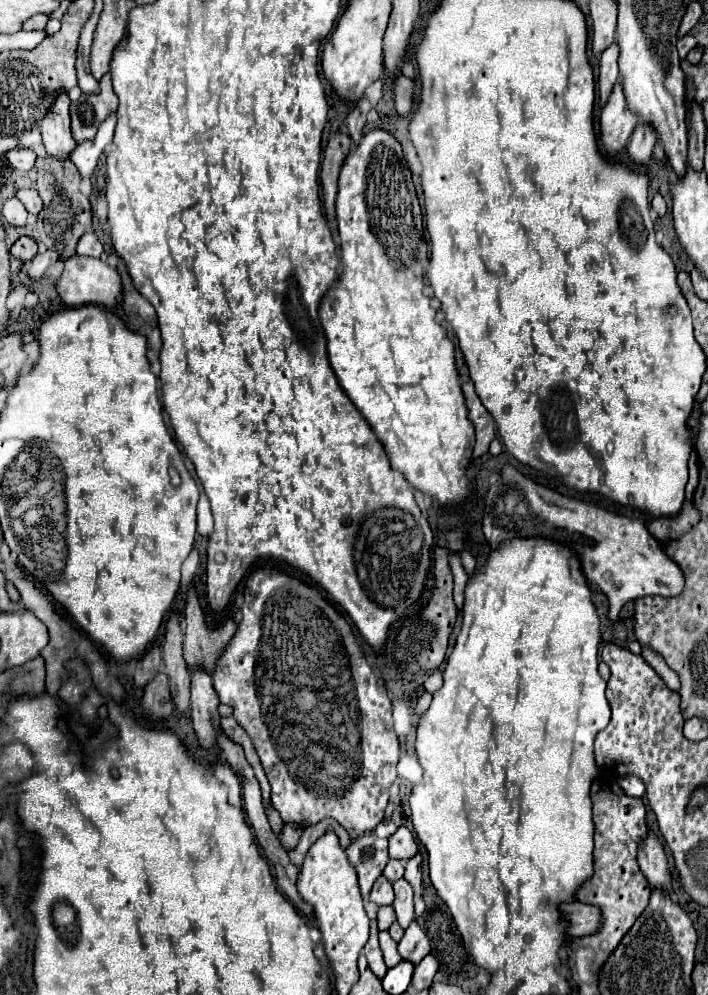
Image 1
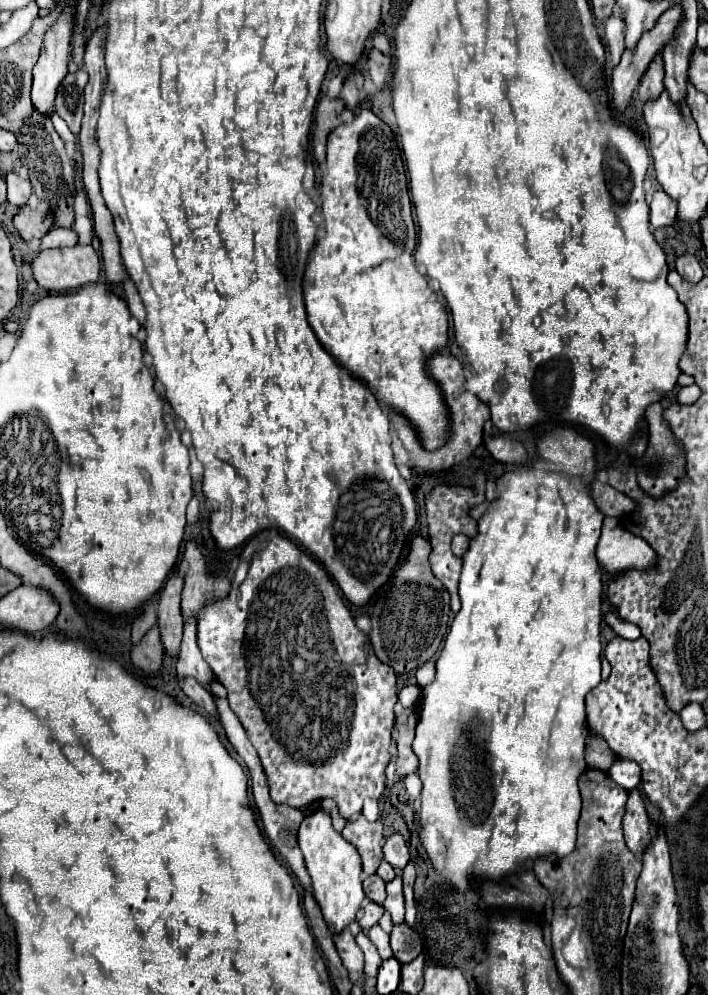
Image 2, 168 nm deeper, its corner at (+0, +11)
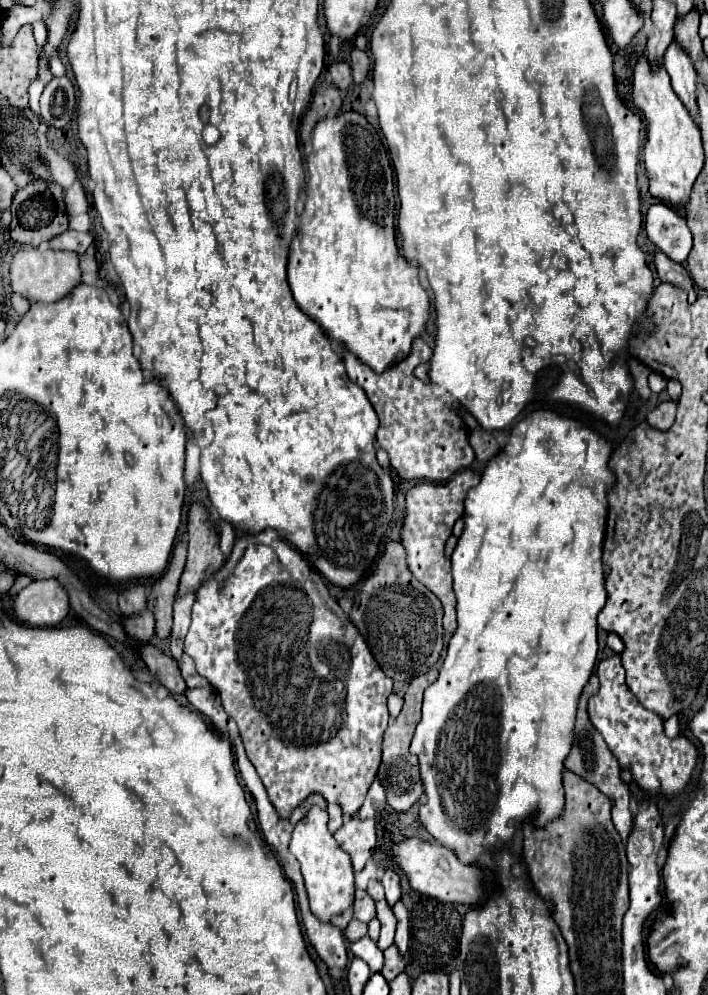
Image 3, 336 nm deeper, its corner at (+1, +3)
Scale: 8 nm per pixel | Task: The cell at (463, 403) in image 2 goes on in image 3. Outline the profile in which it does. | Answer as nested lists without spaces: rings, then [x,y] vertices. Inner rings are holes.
[[[416,339],[412,353],[382,375],[372,373],[352,353],[344,353],[344,365],[348,377],[360,385],[380,417],[380,429],[376,433],[378,445],[390,455],[390,463],[402,479],[430,479],[446,481],[458,469],[468,467],[474,461],[474,449],[468,443],[468,427],[460,415],[460,401],[456,401],[446,389],[436,383],[424,383],[414,375],[420,363],[430,361],[432,349]]]

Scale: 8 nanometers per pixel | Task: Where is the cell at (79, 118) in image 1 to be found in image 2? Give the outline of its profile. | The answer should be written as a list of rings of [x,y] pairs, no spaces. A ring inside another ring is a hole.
[[[77,69],[75,73],[67,73],[61,81],[55,97],[55,111],[65,123],[69,125],[71,133],[79,133],[81,119],[83,119],[83,105],[81,105],[81,93],[87,85],[87,73],[83,69]]]

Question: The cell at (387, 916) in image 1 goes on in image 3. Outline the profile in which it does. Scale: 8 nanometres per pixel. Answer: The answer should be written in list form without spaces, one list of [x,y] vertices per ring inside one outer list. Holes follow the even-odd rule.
[[[352,919],[352,921],[348,923],[346,931],[344,931],[344,937],[346,937],[348,941],[358,941],[358,939],[362,939],[366,933],[368,933],[368,925]]]

